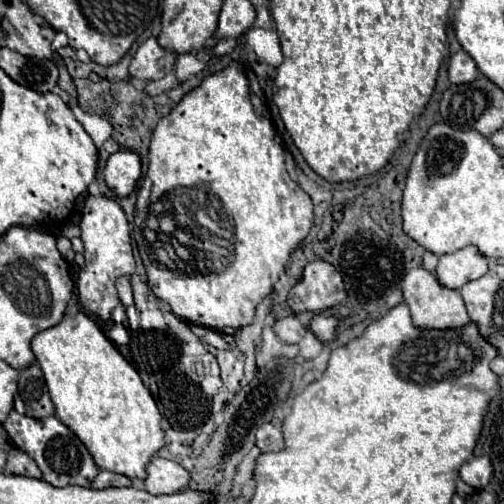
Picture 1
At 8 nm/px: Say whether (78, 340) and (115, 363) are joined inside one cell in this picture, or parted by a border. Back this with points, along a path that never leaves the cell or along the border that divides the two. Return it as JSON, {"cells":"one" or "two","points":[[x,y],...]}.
{"cells":"one","points":[[90,356]]}

